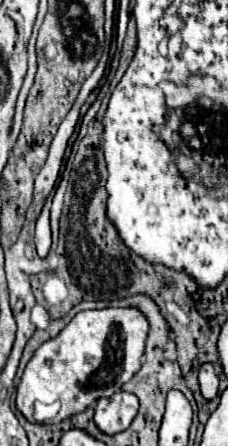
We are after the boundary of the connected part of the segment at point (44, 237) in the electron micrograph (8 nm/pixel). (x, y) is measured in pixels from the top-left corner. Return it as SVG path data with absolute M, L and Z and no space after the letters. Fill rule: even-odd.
M50 200L46 202L42 214L38 216L36 220L36 248L38 248L38 256L40 258L46 258L48 256L48 250L50 250L50 220L48 220L48 214L50 214Z

